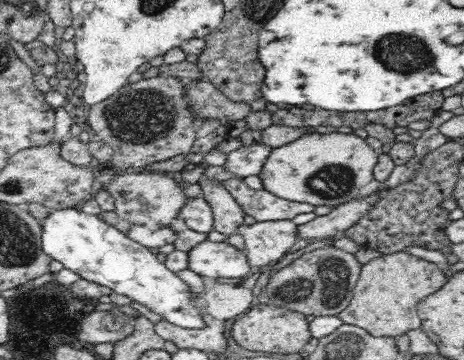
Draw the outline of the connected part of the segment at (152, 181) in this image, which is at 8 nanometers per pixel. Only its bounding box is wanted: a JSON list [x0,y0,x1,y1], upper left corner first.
[104,172,187,229]

